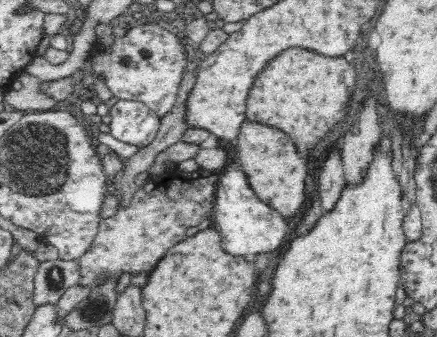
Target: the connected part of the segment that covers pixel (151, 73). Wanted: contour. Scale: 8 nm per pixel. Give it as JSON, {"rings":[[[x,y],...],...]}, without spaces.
{"rings":[[[163,22],[129,27],[126,36],[114,39],[109,51],[104,48],[92,53],[90,61],[93,75],[104,79],[116,100],[143,102],[162,120],[179,99],[181,82],[186,73],[184,66],[191,56],[180,32]]]}

